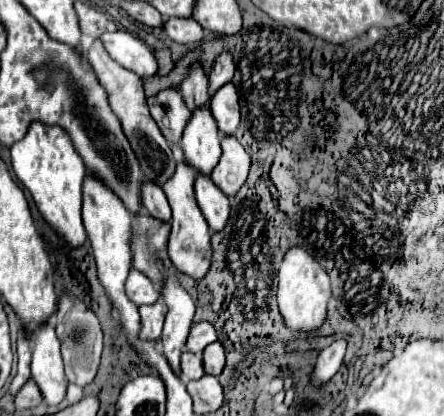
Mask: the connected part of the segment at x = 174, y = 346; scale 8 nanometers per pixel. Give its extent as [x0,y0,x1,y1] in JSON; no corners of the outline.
[160,257,194,377]

